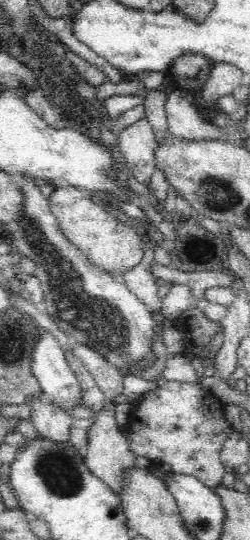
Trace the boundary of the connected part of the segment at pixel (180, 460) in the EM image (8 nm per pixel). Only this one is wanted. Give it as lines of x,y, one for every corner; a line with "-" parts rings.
162,374
154,380
157,390
145,393
139,401
130,405
130,416
127,422
127,444
137,456
148,458
149,462
169,464
175,475
196,476
205,486
216,488
221,485
221,478
226,471
220,454
224,442
234,432
232,425
225,419
225,404
213,396
200,383
182,383
165,380

